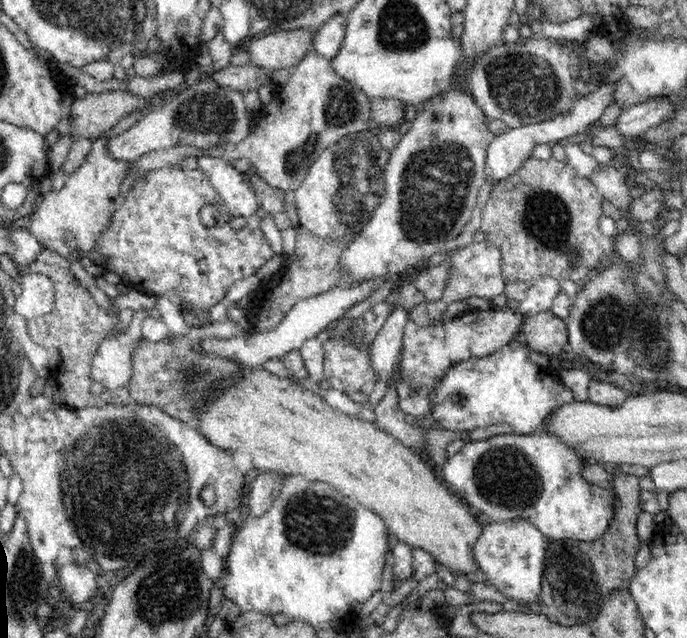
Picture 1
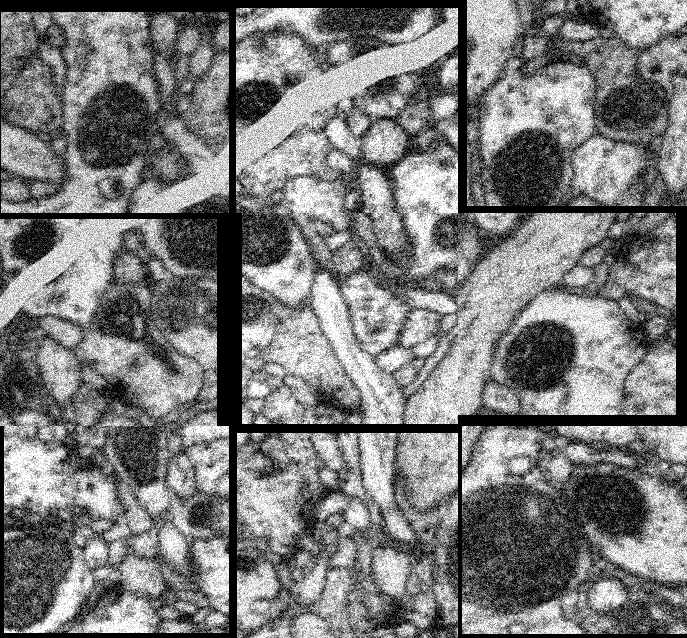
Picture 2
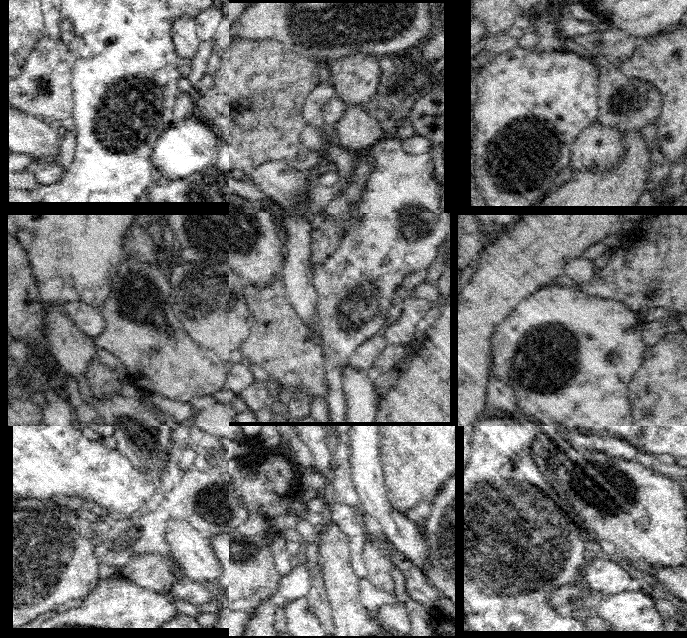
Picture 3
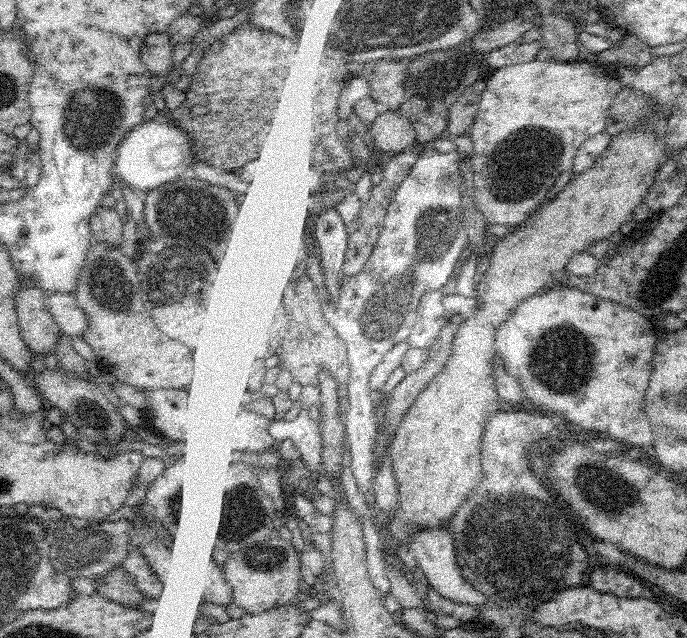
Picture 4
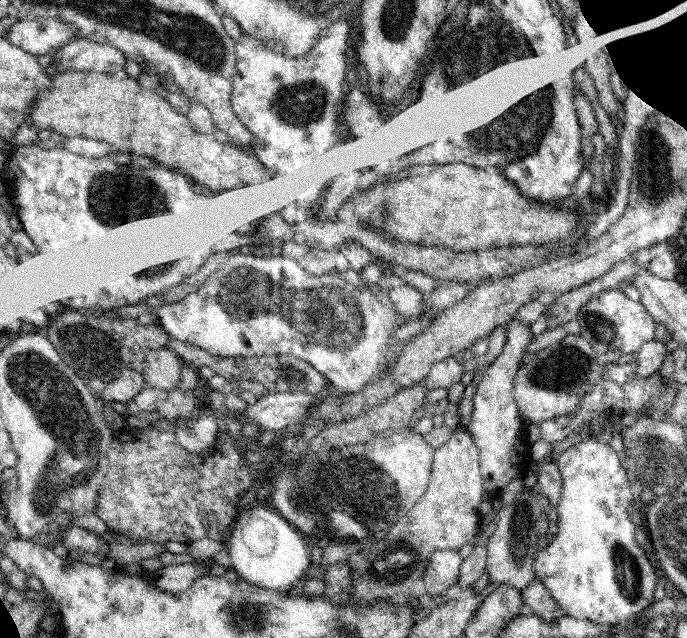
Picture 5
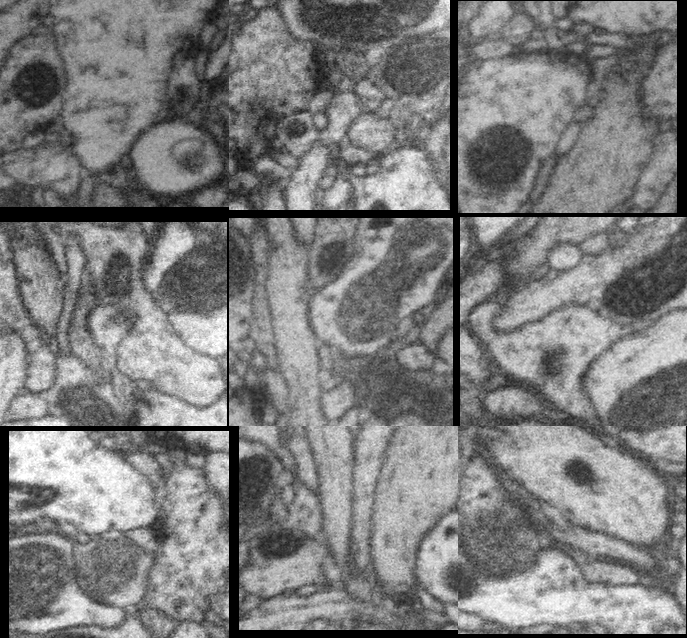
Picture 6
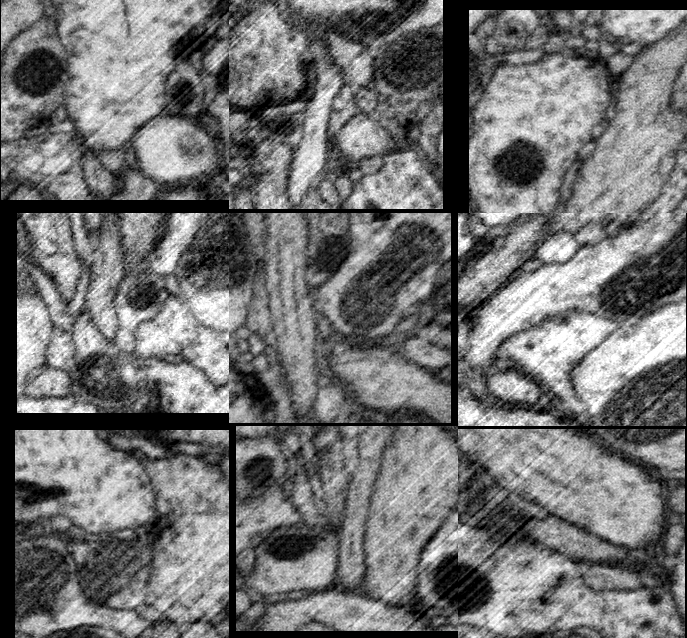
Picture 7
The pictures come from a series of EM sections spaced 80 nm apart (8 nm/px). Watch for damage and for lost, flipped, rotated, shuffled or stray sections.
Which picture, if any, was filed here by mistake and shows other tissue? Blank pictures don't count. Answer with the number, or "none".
none

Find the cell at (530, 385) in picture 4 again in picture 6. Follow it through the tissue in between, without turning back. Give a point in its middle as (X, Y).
(550, 356)

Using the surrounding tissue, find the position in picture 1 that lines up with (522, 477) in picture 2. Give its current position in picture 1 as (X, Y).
(197, 498)

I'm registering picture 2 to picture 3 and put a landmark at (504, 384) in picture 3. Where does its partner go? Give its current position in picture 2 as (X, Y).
(498, 380)

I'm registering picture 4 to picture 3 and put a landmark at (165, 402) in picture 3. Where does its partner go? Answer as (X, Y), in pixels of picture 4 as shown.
(134, 395)

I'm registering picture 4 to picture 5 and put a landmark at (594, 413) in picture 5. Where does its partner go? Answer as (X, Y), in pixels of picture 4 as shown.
(150, 514)

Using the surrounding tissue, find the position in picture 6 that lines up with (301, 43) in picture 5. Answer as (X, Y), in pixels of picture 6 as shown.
(606, 383)

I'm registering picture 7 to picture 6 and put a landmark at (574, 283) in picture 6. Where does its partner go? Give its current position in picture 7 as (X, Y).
(570, 280)

